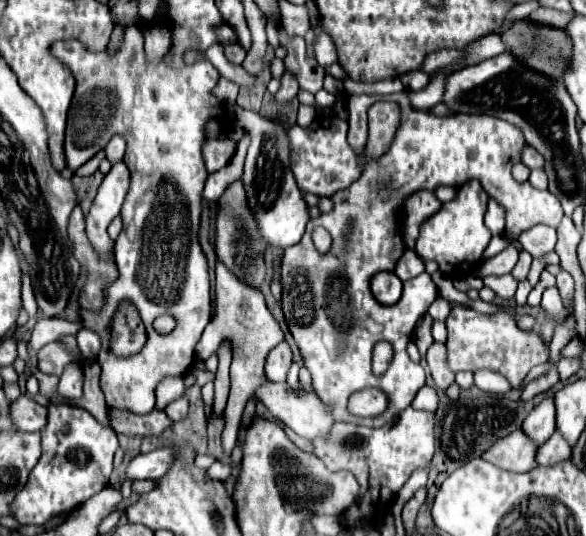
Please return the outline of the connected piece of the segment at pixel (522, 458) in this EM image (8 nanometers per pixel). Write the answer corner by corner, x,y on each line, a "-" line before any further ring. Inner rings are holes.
521,429
509,433
505,439
499,439
489,451
485,451
483,459
497,463
497,467
503,467
507,471
531,471
537,467
535,461
537,445
531,437
527,437

